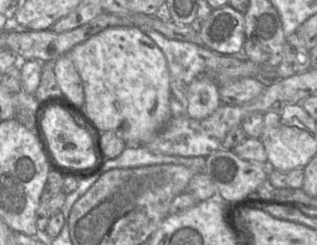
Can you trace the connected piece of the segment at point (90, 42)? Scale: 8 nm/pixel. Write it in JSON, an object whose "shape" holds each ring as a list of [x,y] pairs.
{"shape":[[[109,27],[98,34],[90,37],[88,40],[74,46],[66,55],[72,60],[84,87],[84,109],[88,117],[101,130],[101,132],[114,132],[122,138],[127,145],[146,145],[172,118],[170,108],[171,88],[170,75],[166,58],[156,43],[141,29],[137,27]]]}

